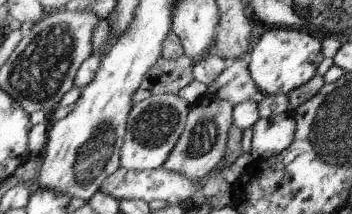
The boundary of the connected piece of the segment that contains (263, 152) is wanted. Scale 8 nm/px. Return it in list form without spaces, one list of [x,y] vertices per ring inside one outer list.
[[[281,113],[270,118],[258,119],[252,125],[251,150],[253,160],[265,160],[282,152],[293,139],[292,114]]]

